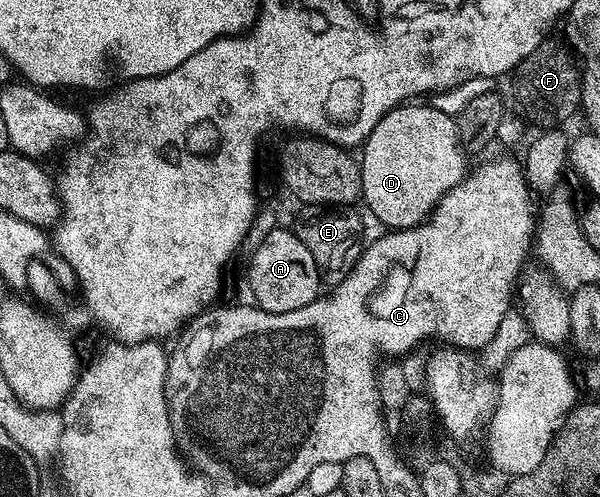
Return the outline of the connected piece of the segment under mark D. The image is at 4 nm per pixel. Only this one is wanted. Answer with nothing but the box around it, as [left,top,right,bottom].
[360,102,466,230]

